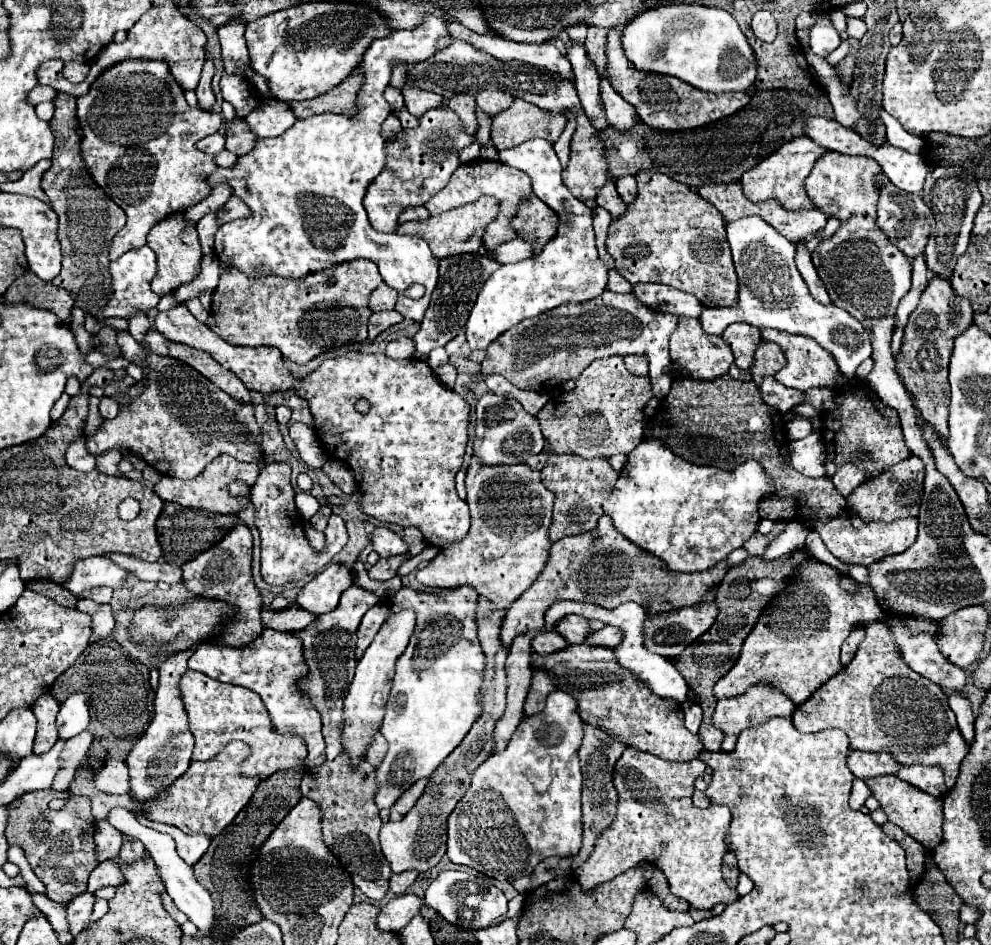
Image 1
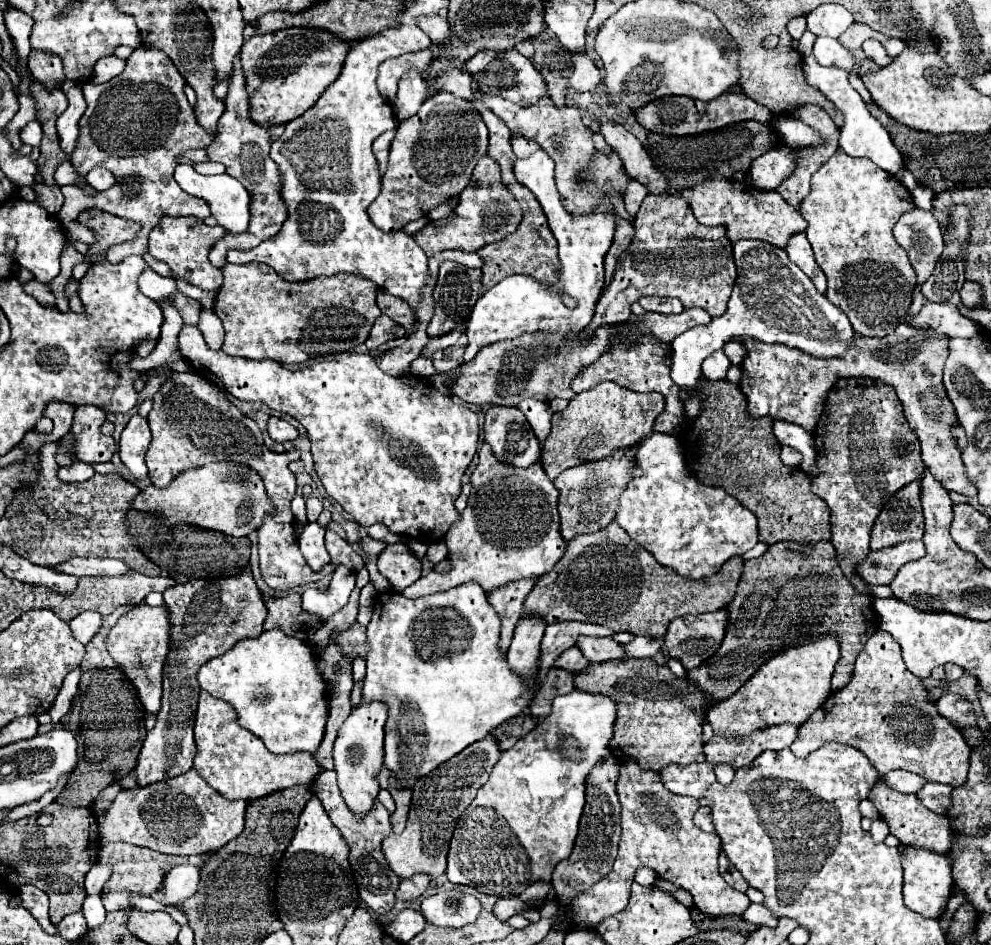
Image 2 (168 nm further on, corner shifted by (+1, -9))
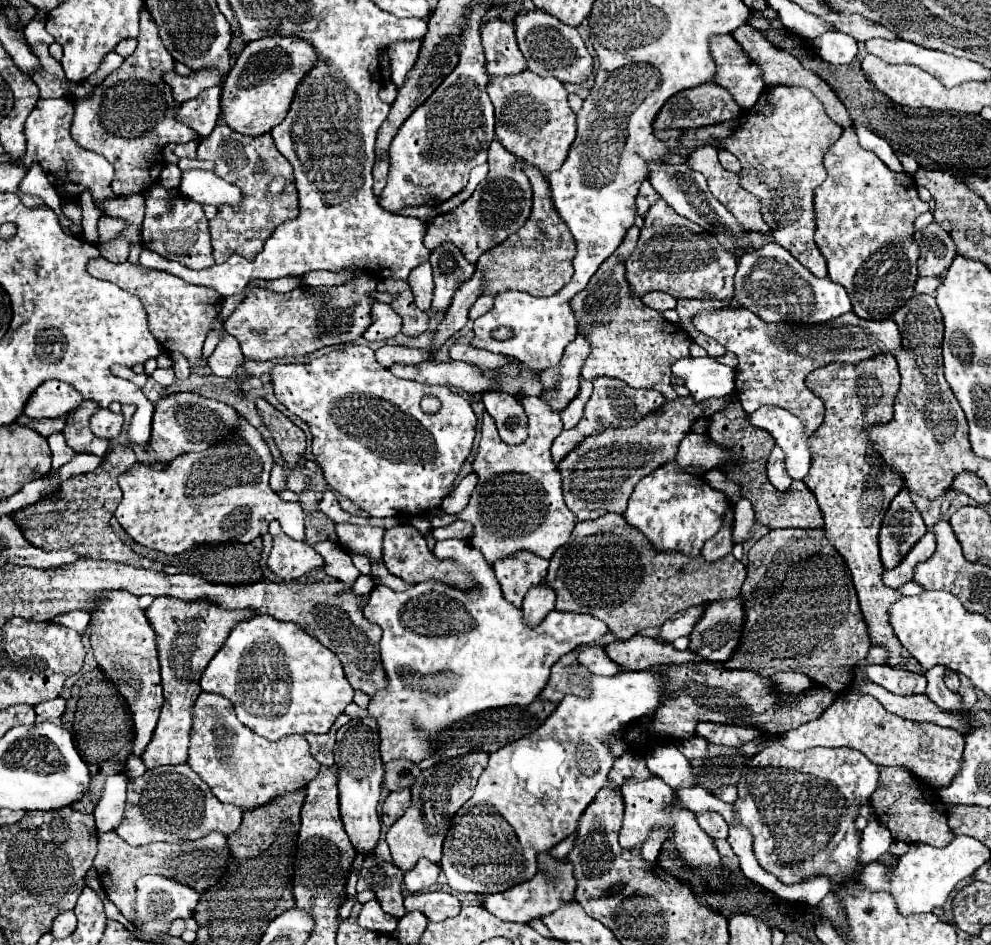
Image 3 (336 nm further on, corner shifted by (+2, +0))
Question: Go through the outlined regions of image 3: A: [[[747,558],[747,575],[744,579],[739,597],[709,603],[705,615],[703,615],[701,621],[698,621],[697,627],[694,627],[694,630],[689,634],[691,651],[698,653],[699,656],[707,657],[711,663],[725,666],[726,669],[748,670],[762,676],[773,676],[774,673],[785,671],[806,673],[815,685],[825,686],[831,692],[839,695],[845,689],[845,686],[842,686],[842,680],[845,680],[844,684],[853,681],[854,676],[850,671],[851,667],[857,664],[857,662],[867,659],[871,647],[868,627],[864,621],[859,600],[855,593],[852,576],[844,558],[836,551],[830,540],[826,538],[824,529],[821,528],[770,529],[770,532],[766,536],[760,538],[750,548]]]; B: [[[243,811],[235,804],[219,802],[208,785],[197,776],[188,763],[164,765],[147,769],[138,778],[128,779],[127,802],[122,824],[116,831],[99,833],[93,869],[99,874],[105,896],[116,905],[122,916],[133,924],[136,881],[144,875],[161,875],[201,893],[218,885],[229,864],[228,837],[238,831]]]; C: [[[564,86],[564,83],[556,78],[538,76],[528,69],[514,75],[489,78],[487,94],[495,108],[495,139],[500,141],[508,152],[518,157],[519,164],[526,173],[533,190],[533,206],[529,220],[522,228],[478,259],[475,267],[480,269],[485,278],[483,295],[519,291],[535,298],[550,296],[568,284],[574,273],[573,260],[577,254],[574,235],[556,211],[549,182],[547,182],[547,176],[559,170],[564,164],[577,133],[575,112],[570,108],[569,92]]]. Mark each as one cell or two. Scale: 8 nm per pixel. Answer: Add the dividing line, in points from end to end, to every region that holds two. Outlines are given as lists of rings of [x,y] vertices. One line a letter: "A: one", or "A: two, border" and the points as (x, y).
A: two, border (738, 597), (741, 599), (744, 608), (742, 635), (732, 657), (723, 665)
B: two, border (114, 831), (132, 845), (193, 840), (211, 831), (220, 831), (226, 837)
C: two, border (519, 161), (521, 160), (533, 165), (546, 177)

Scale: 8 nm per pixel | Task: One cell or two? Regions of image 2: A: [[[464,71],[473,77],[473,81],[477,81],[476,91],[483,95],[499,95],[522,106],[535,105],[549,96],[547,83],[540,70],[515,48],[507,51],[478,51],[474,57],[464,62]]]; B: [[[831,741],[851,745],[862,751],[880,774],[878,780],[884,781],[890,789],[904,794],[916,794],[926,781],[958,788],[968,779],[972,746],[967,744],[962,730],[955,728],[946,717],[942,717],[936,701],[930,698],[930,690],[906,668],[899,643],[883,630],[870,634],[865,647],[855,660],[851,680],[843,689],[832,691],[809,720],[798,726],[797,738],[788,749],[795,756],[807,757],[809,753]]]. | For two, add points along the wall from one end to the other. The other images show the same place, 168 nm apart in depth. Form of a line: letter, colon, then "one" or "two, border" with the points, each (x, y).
A: one
B: two, border (880, 774), (892, 768), (903, 768), (919, 774), (926, 780)

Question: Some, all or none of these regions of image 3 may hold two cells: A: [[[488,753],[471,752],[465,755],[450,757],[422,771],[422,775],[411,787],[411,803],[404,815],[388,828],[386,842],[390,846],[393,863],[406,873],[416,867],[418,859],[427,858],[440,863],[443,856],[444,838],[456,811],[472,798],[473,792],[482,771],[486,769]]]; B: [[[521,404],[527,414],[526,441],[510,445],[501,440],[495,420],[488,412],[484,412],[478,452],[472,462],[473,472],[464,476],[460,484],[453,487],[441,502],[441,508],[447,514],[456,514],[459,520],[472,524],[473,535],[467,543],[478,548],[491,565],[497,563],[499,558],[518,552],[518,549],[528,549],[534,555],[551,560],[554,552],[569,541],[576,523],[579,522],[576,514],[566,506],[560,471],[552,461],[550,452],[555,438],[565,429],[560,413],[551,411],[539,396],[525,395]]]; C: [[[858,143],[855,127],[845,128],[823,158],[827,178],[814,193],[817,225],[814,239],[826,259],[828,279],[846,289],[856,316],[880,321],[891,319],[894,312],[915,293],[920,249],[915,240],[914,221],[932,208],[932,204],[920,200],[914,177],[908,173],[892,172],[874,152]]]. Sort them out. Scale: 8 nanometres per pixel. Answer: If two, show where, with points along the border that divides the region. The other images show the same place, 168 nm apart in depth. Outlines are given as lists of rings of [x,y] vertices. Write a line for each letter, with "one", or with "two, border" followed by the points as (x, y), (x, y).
A: one
B: two, border (473, 470), (477, 476), (477, 483), (465, 507), (456, 514)
C: one

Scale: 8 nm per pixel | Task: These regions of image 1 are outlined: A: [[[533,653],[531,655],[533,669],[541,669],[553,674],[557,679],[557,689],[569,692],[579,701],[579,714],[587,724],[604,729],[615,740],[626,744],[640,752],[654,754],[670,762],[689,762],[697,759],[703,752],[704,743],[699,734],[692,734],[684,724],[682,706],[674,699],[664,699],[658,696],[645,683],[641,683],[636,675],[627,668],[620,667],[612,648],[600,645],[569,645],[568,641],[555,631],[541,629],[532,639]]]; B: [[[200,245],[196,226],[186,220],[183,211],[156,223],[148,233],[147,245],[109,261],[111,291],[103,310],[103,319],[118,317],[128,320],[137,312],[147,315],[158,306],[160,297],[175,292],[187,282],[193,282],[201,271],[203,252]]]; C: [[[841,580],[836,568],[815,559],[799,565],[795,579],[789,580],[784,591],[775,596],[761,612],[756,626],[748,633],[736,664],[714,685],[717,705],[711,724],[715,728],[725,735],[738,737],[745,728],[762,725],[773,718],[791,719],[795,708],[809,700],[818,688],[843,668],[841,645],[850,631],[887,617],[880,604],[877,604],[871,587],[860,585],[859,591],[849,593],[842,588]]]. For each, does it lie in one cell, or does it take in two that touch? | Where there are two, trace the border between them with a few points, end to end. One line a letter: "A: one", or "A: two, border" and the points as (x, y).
A: two, border (568, 646), (547, 655), (533, 653)
B: two, border (147, 244), (156, 260), (156, 271), (149, 285), (160, 296)
C: two, border (716, 700), (740, 695), (753, 684), (762, 682), (769, 683), (781, 691), (796, 707)

